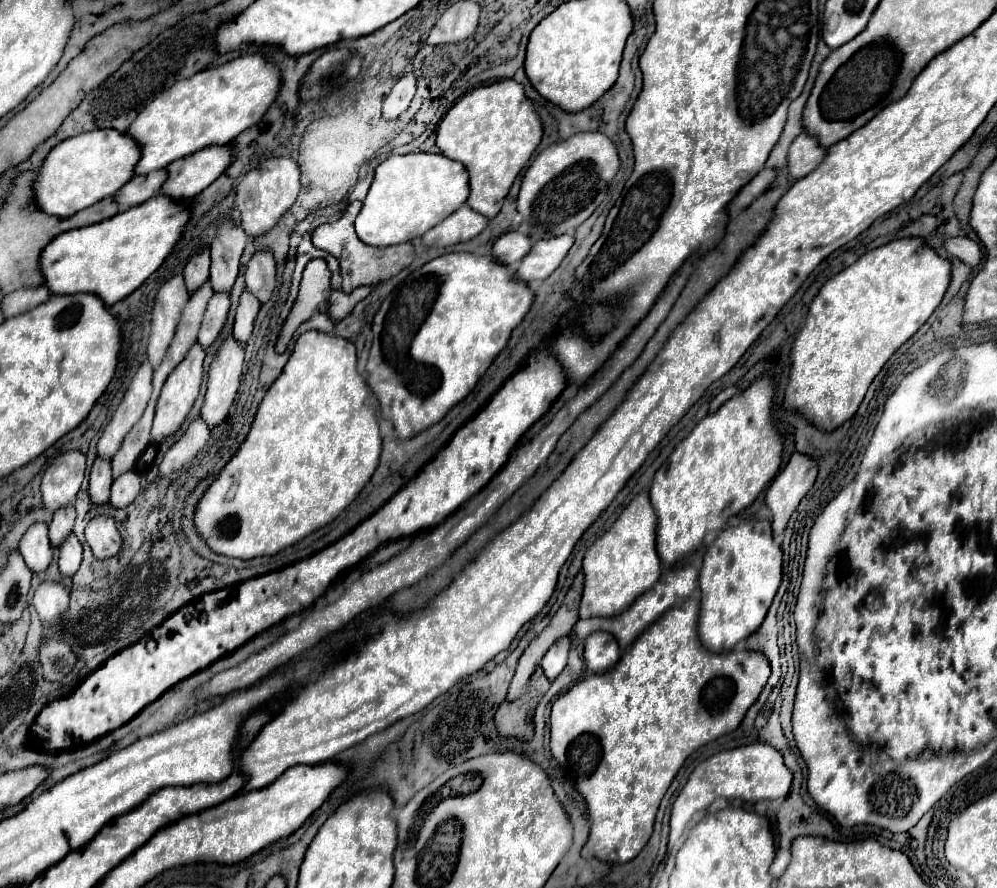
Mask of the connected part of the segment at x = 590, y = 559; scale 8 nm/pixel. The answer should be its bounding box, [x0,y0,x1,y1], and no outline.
[579,493,659,617]

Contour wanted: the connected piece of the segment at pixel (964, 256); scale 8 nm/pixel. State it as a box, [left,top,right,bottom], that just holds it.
[945,237,981,267]

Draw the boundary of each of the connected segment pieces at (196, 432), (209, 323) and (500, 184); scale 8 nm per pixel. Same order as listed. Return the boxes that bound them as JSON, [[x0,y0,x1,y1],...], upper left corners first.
[[159,415,209,475],[199,293,229,349],[437,79,543,219]]

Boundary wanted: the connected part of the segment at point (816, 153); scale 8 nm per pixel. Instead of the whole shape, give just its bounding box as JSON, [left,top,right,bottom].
[787,133,827,179]

